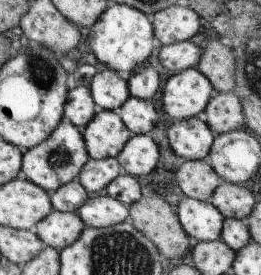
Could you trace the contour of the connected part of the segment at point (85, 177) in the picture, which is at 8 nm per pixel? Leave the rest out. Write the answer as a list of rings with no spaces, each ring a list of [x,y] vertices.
[[[117,158],[90,159],[78,175],[77,181],[89,195],[103,193],[106,187],[122,174]]]

